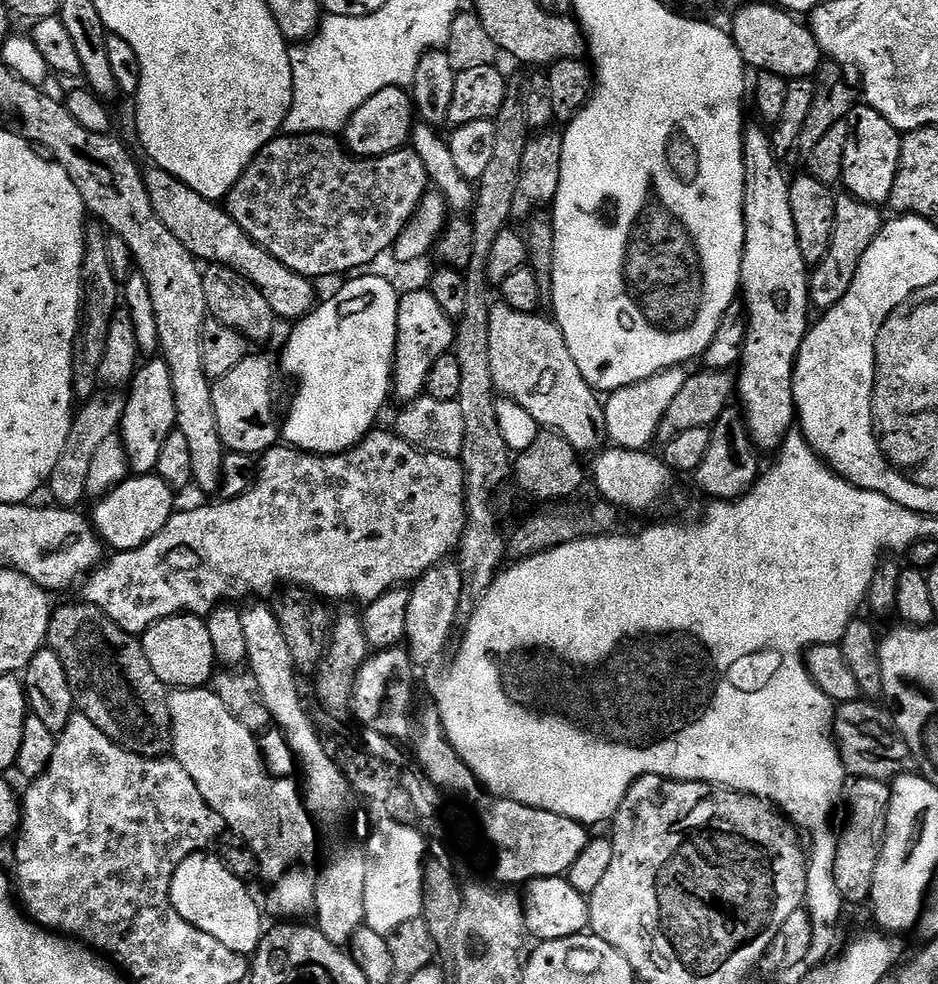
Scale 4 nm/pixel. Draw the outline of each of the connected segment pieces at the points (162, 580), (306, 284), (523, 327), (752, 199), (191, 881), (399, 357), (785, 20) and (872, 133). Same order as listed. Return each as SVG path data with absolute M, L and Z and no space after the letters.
M373 430L364 439L359 440L354 447L346 452L339 452L337 456L315 456L313 452L301 452L299 448L291 446L277 446L263 453L258 460L256 480L252 487L240 497L233 500L221 499L218 504L208 504L205 508L192 508L189 512L177 511L162 526L162 530L146 544L138 546L129 552L116 552L113 560L101 563L99 567L88 573L83 581L83 599L94 605L106 618L110 618L119 628L126 630L132 636L143 637L146 629L154 626L162 618L171 616L199 616L207 617L208 613L221 607L225 602L247 601L249 598L268 598L279 584L292 584L293 589L307 590L313 597L324 602L332 600L361 600L366 606L374 602L391 588L411 585L425 576L436 564L445 563L448 556L460 547L460 539L464 533L464 466L454 456L439 456L433 452L422 452L412 444L406 443L403 438L391 431L380 432Z
M155 166L149 169L144 172L144 185L146 194L150 194L154 214L158 214L170 234L182 242L197 261L234 269L240 276L246 277L264 295L266 302L270 302L273 317L280 319L281 316L284 320L295 322L312 311L318 297L312 289L311 279L288 269L255 244L219 203L202 198L166 170Z
M503 302L493 303L490 378L494 378L494 386L503 399L522 406L537 426L558 433L577 454L595 454L605 447L608 431L601 397L572 357L563 330L544 314L519 312Z
M752 126L744 129L744 145L742 146L742 166L744 167L744 253L742 254L742 270L740 271L740 292L742 293L742 303L744 311L748 313L748 333L746 334L746 342L742 350L742 358L738 365L736 377L736 393L738 397L739 411L744 418L744 424L748 428L748 433L753 444L761 453L775 453L783 448L784 439L787 438L789 432L793 431L796 419L796 403L794 402L794 386L792 379L794 378L794 366L798 358L798 350L802 346L802 342L806 338L810 327L810 319L808 320L808 300L810 301L810 289L808 286L808 278L810 275L810 266L802 258L802 250L798 250L798 234L794 230L794 214L790 214L790 190L788 189L789 177L784 177L784 172L780 169L781 161L776 155L776 151L772 148L772 138L767 131L764 132L760 128L752 128Z
M195 852L183 860L172 875L168 899L176 913L190 922L190 926L202 930L202 934L210 934L210 938L218 938L226 950L251 957L266 931L266 924L260 921L261 905L260 908L256 905L247 886L218 857L208 855L212 854Z
M430 290L424 292L404 292L398 302L398 326L396 327L396 357L392 363L392 392L400 399L400 402L411 402L420 399L425 395L424 387L426 386L426 378L430 374L430 370L434 366L434 362L438 362L438 358L442 358L442 354L452 351L452 343L456 337L455 323L450 319L442 306L438 306L438 301L434 299L434 294Z
M748 4L736 12L730 35L738 46L745 65L757 73L778 74L786 81L815 77L822 63L822 53L807 23L799 24L793 13L772 4Z
M866 102L857 103L856 107L850 110L846 123L848 141L840 175L843 191L855 200L867 204L887 205L894 190L894 178L898 174L902 133L890 126L890 122L886 122L886 118L882 118L882 114L878 114L878 110L874 110Z

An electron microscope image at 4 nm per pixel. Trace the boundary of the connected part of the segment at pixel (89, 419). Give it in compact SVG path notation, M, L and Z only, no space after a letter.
M108 390L103 394L97 394L79 405L72 418L70 438L66 438L66 450L62 450L55 457L56 465L48 476L48 492L61 508L75 509L80 506L76 504L86 500L86 477L90 474L90 462L94 462L94 453L98 446L102 446L102 442L106 442L106 438L117 435L124 417L125 397L116 390Z

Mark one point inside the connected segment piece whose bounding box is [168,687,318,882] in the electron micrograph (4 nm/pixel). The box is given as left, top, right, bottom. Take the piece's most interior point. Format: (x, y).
(223, 757)

